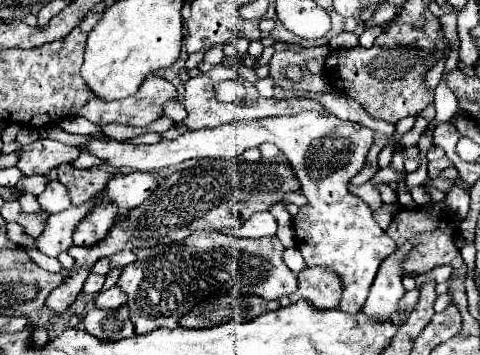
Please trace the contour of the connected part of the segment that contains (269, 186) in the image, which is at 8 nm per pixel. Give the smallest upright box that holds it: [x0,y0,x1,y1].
[45,158,299,314]

